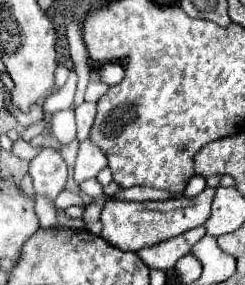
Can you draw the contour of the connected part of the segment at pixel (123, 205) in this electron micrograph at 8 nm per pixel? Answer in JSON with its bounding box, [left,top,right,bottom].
[101,188,213,252]

